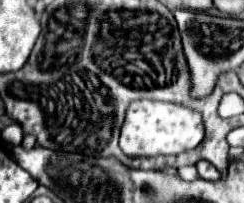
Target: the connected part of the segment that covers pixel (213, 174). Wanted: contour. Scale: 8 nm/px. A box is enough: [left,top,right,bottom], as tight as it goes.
[195,160,221,180]

